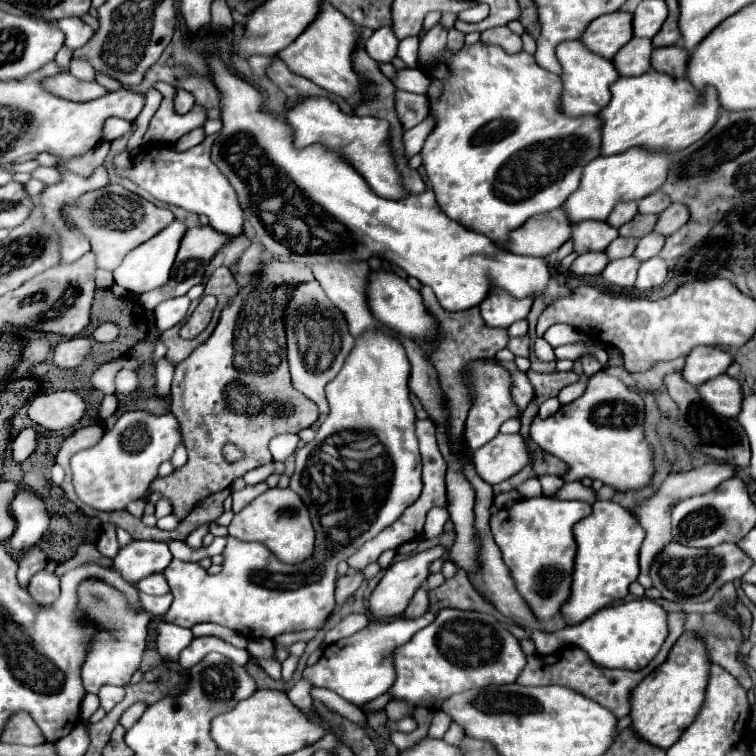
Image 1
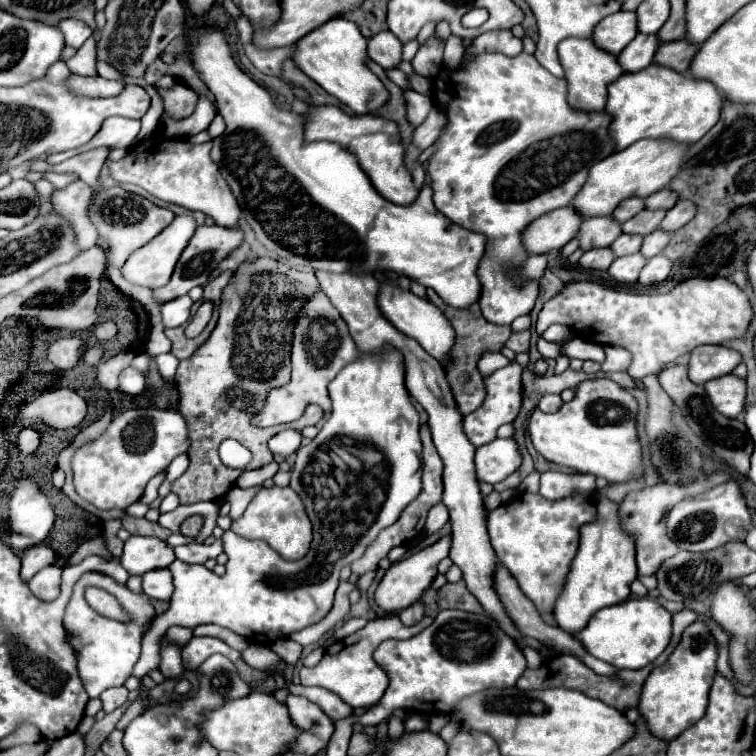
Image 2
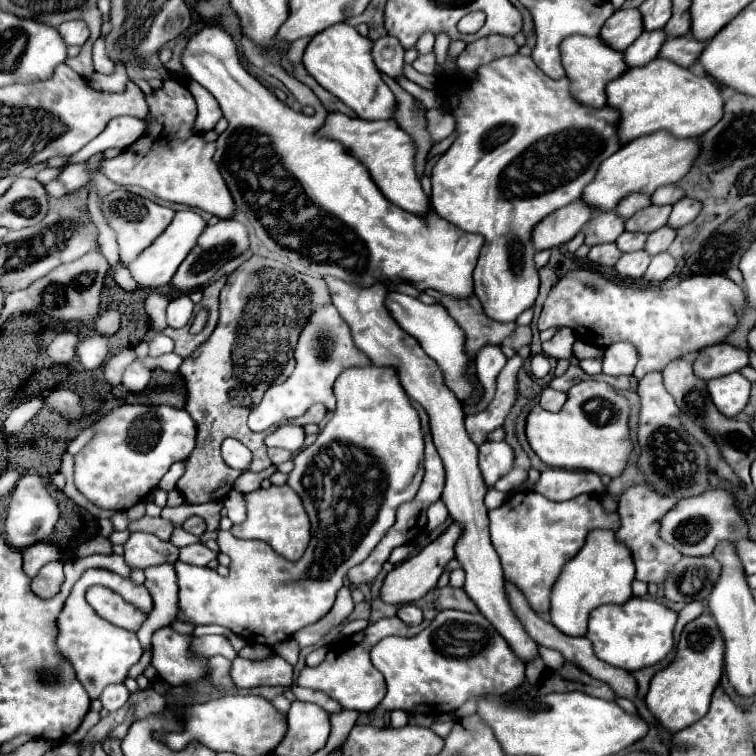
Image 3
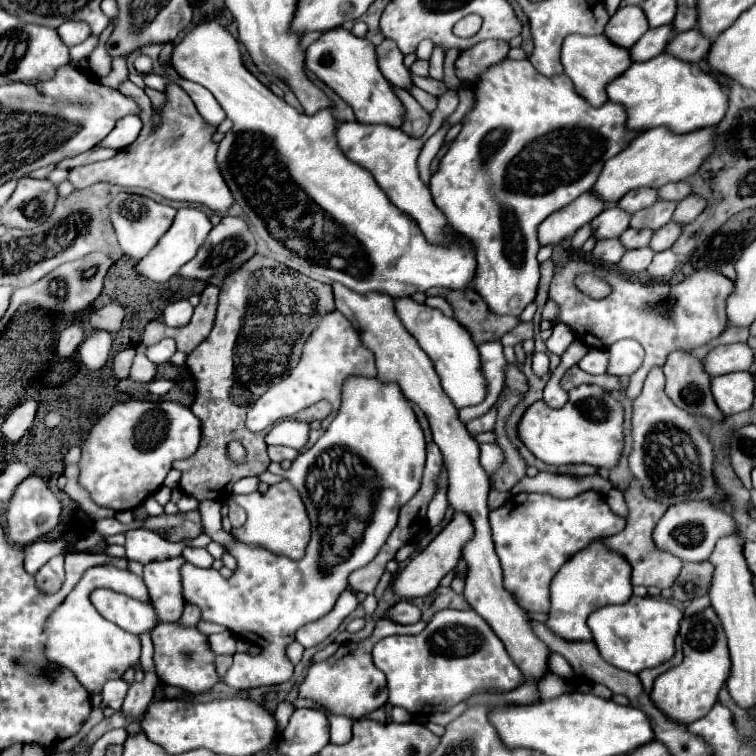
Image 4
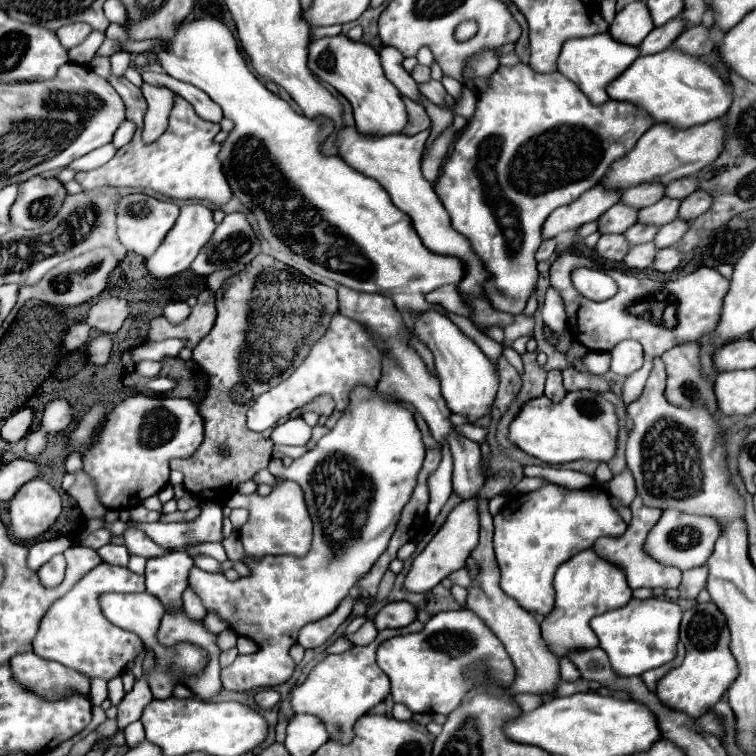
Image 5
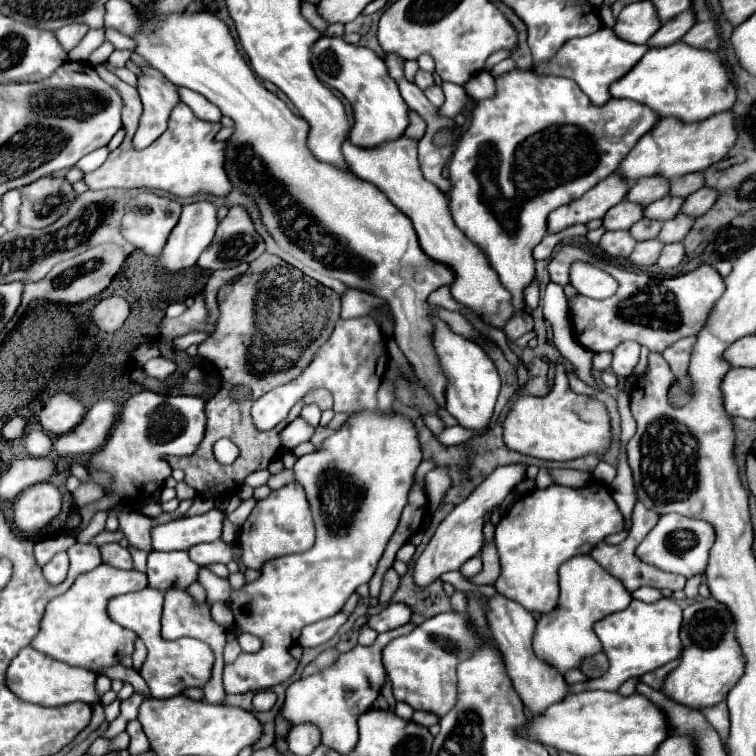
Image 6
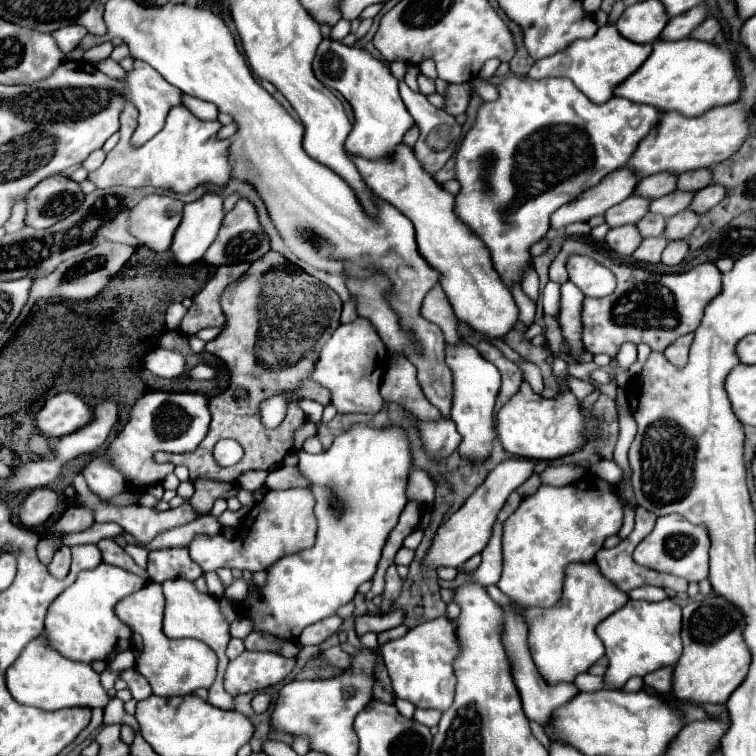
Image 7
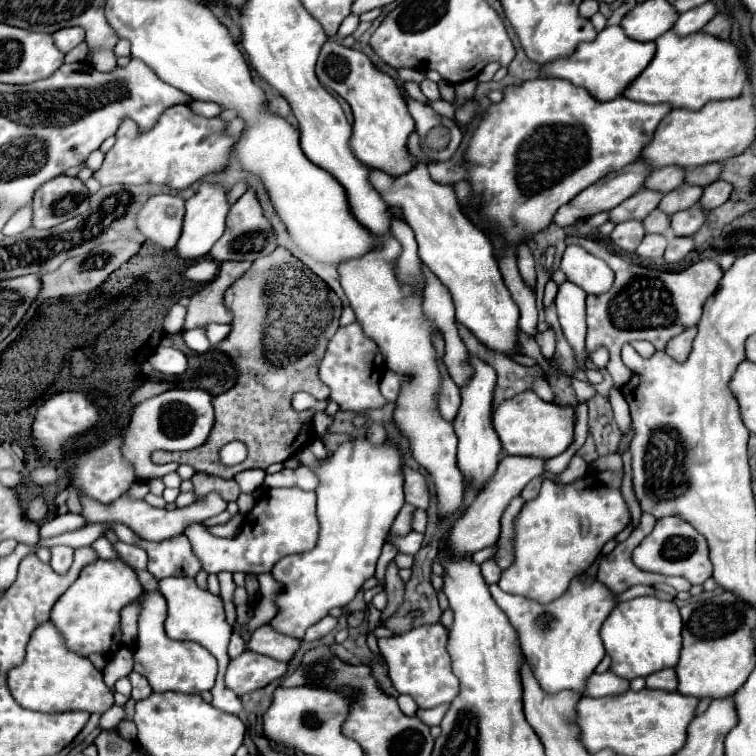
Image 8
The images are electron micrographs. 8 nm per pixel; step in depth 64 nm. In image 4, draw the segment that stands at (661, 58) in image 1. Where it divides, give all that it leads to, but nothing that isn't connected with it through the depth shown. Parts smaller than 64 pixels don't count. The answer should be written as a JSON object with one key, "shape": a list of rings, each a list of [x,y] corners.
{"shape":[[[692,28],[688,32],[678,32],[670,40],[666,52],[676,56],[676,58],[682,58],[686,62],[698,62],[708,54],[710,46],[712,46],[712,42],[704,34],[700,34],[700,30]]]}

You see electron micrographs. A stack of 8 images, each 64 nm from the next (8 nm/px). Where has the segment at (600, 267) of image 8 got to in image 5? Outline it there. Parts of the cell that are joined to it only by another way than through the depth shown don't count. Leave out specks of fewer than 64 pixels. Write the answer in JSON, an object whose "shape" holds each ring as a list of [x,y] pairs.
{"shape":[[[576,268],[572,272],[572,284],[582,296],[592,300],[612,298],[618,290],[616,282],[608,274],[592,268]]]}

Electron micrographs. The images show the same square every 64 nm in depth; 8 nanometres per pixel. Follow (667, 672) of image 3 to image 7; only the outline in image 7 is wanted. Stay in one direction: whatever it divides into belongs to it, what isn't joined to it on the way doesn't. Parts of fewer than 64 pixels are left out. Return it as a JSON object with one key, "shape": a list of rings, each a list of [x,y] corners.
{"shape":[[[708,596],[682,608],[684,652],[674,666],[672,696],[696,704],[724,704],[744,682],[750,666],[750,650],[744,642],[744,614],[722,596]]]}

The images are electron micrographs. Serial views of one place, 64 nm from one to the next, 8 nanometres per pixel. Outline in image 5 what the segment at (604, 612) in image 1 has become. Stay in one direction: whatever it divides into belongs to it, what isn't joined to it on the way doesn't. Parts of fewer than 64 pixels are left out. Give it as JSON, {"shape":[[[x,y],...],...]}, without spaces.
{"shape":[[[664,597],[650,600],[632,600],[618,610],[596,616],[590,626],[600,640],[600,648],[608,654],[610,666],[616,676],[640,676],[646,670],[658,668],[676,656],[678,626],[682,620],[682,610],[673,600]]]}

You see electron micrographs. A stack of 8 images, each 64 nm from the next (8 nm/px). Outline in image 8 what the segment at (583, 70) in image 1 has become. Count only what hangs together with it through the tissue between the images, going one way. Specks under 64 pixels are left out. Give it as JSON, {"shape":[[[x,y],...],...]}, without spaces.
{"shape":[[[608,26],[598,34],[598,38],[594,42],[580,44],[580,48],[576,48],[574,56],[556,60],[552,64],[544,64],[544,72],[586,88],[598,100],[612,100],[612,98],[622,96],[622,92],[642,74],[642,70],[654,58],[654,52],[656,52],[654,42],[632,40],[624,34],[624,30],[620,26]]]}

